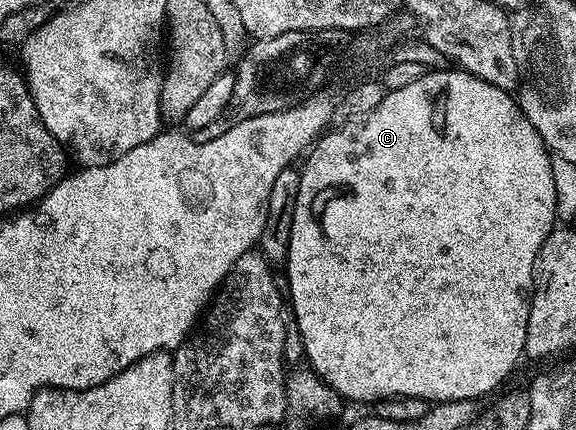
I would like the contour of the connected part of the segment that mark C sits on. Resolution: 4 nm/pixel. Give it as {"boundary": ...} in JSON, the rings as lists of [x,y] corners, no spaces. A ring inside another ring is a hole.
{"boundary":[[[446,67],[427,71],[415,83],[407,83],[407,87],[399,87],[386,92],[385,98],[369,114],[360,119],[353,119],[342,129],[334,128],[317,138],[315,144],[308,150],[304,158],[305,166],[300,166],[299,199],[293,201],[293,218],[291,219],[291,239],[289,250],[283,262],[283,272],[290,280],[290,293],[287,298],[288,308],[295,311],[295,319],[299,323],[299,332],[302,335],[305,348],[304,360],[308,368],[321,376],[342,399],[349,401],[385,401],[388,397],[414,397],[417,403],[440,403],[443,401],[477,401],[488,393],[496,394],[502,388],[501,384],[513,373],[513,368],[525,357],[525,344],[527,343],[527,319],[529,318],[529,303],[531,290],[535,280],[537,256],[543,243],[553,234],[558,224],[557,204],[555,203],[555,179],[551,175],[553,157],[543,143],[539,131],[531,127],[531,119],[523,115],[518,98],[508,89],[500,89],[475,75],[466,73],[456,67]]]}

